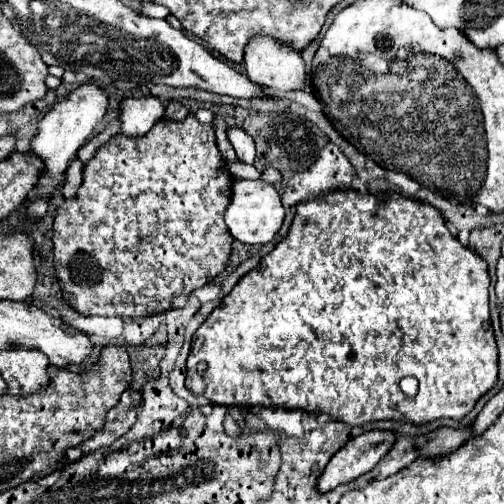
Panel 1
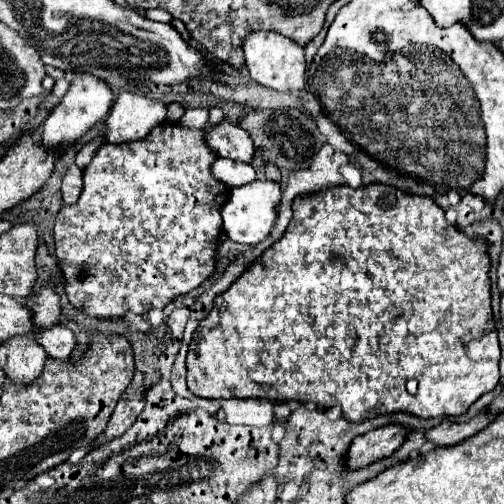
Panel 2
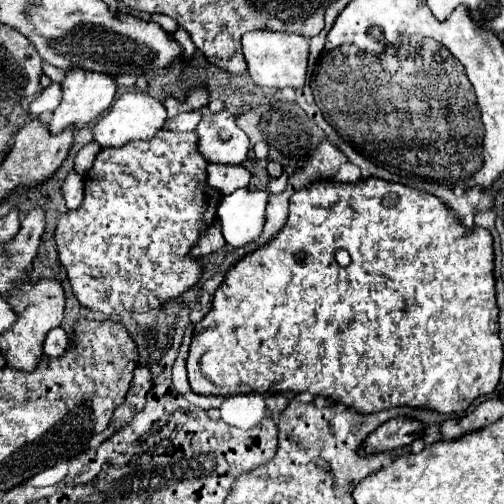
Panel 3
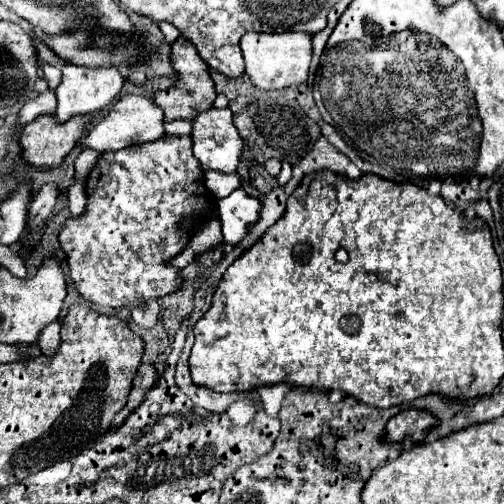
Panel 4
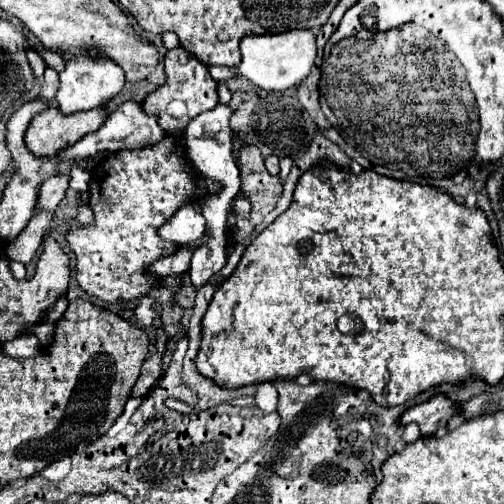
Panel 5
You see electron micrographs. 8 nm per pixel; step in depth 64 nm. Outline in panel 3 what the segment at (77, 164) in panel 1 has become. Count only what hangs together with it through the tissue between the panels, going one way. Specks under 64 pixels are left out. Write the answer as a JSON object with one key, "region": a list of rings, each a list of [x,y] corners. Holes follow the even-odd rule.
{"region":[[[70,172],[62,184],[62,192],[64,192],[64,200],[66,200],[66,208],[68,210],[76,210],[82,196],[84,196],[84,178],[76,172]]]}

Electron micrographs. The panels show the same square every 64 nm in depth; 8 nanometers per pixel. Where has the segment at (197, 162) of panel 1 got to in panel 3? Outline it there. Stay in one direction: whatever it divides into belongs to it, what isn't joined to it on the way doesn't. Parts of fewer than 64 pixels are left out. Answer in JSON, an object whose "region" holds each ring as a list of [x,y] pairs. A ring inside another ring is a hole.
{"region":[[[160,130],[150,140],[132,140],[128,144],[120,146],[120,148],[102,148],[98,152],[92,168],[86,172],[84,200],[82,200],[80,208],[68,210],[66,214],[62,214],[58,218],[58,226],[56,226],[56,232],[54,232],[58,258],[60,258],[62,266],[66,268],[72,292],[74,292],[76,300],[80,302],[80,306],[84,306],[88,310],[94,310],[94,312],[102,312],[106,316],[114,316],[114,314],[120,314],[124,310],[126,312],[148,312],[148,310],[154,310],[154,308],[162,308],[168,300],[178,298],[182,292],[190,290],[192,286],[196,286],[200,282],[202,264],[200,264],[198,258],[190,256],[190,250],[198,242],[198,238],[202,234],[206,234],[206,230],[212,226],[212,222],[216,222],[216,208],[218,208],[220,200],[224,198],[222,192],[218,192],[216,188],[212,188],[208,184],[206,166],[208,166],[208,160],[198,152],[198,134],[196,132]]]}

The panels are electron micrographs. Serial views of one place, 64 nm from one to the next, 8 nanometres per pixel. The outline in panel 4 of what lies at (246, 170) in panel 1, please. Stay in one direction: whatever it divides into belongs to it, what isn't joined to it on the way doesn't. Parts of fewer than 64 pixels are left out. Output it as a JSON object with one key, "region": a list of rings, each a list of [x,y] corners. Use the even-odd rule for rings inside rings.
{"region":[[[208,170],[206,172],[206,188],[218,196],[218,198],[224,198],[228,196],[230,192],[238,190],[242,186],[242,176],[238,172],[218,172],[218,170]]]}

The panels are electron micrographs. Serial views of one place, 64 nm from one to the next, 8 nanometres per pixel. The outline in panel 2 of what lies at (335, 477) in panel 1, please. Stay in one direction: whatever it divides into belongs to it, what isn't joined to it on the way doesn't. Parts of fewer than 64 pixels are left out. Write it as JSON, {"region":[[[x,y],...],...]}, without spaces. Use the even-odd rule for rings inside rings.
{"region":[[[392,424],[392,426],[382,426],[378,430],[370,430],[362,436],[356,436],[352,440],[348,452],[344,454],[344,466],[348,472],[366,468],[382,458],[388,458],[406,438],[408,430]]]}

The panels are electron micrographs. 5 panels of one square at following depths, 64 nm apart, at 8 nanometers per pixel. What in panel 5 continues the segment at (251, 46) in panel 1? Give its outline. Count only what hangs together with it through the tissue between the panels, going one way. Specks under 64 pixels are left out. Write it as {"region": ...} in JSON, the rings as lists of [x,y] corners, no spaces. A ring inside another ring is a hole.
{"region":[[[290,30],[282,34],[250,34],[240,40],[242,62],[238,68],[210,68],[214,80],[244,76],[264,90],[286,90],[298,86],[308,74],[316,58],[316,38],[312,30]]]}

